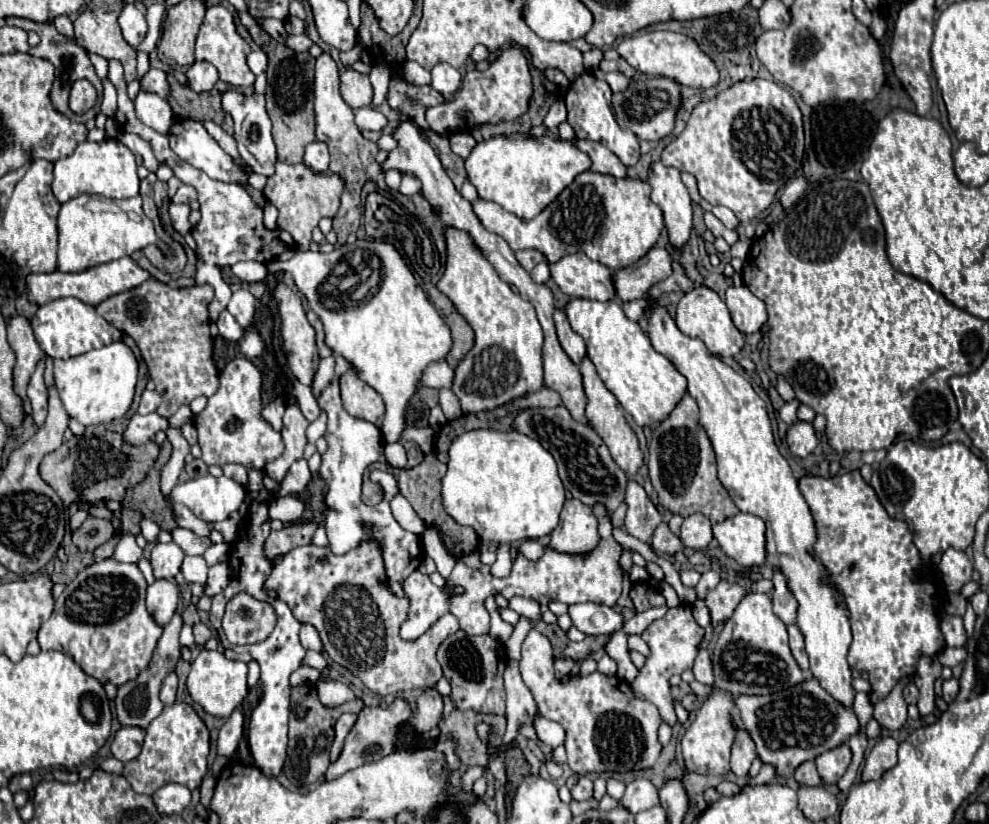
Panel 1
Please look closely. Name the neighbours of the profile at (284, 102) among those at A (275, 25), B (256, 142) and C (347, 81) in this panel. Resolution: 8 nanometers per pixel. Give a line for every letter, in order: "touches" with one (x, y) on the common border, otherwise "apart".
A: touches (269, 34)
B: touches (271, 127)
C: apart

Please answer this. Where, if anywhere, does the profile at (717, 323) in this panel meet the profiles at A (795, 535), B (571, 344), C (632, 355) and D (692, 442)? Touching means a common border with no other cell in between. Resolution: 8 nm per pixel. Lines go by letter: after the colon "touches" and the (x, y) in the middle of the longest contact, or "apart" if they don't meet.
A: touches (696, 338)
B: apart
C: apart
D: apart

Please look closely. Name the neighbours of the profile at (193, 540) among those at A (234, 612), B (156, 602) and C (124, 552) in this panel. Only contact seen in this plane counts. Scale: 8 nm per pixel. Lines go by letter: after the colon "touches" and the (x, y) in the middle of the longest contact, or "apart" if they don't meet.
A: apart
B: apart
C: apart

